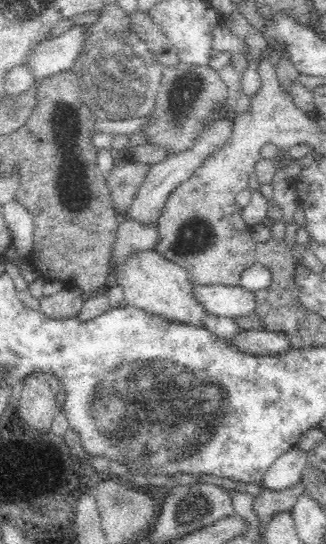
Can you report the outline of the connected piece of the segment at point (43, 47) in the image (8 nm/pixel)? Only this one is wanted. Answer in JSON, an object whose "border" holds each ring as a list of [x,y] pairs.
{"border":[[[76,25],[63,34],[40,42],[32,55],[25,61],[36,80],[56,75],[60,71],[71,71],[81,52],[82,44],[90,30],[84,32],[86,25]]]}

